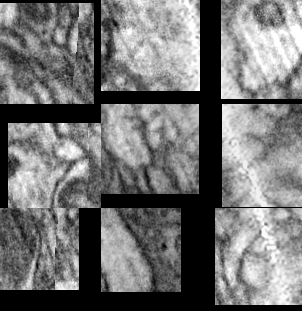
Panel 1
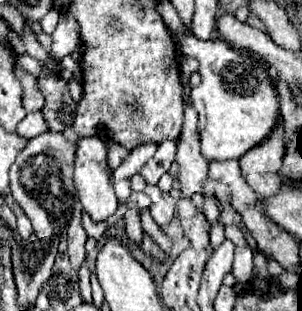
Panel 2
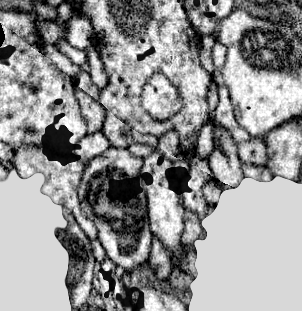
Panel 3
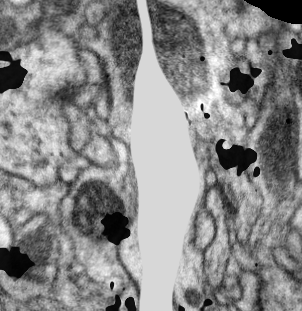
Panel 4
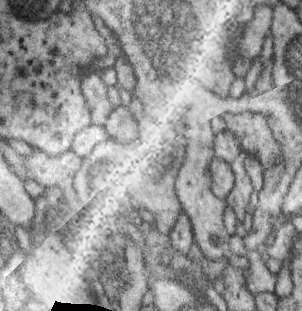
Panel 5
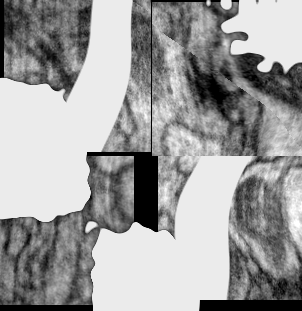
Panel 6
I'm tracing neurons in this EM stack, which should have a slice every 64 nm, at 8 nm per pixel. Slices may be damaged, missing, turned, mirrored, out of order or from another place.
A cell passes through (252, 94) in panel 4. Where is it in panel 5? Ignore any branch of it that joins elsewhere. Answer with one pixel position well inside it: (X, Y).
(253, 38)

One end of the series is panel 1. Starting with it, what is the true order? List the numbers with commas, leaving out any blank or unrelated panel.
1, 2, 3, 6, 5, 4

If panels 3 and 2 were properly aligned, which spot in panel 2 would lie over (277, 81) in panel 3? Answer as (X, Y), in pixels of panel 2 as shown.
(253, 111)

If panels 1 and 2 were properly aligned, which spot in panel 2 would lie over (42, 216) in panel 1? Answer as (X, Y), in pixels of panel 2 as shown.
(22, 229)

